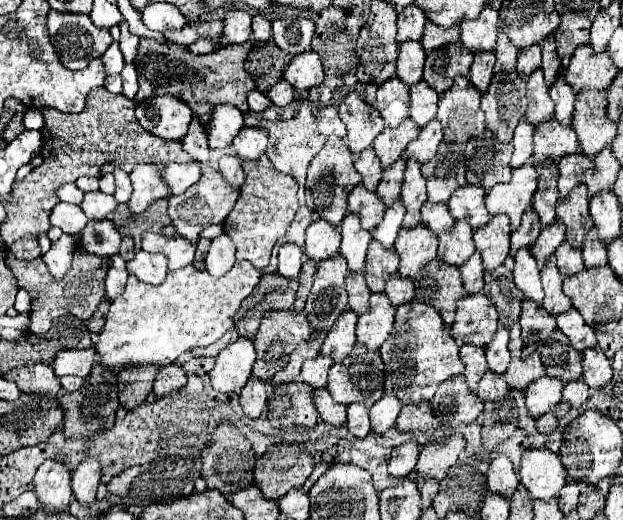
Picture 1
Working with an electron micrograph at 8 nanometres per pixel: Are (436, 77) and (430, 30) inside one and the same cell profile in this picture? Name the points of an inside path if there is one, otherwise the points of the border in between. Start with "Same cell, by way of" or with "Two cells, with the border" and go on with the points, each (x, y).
Two cells, with the border (427, 55), (430, 52), (437, 50), (438, 48), (443, 48), (443, 45), (461, 43)

